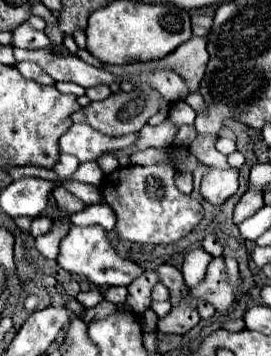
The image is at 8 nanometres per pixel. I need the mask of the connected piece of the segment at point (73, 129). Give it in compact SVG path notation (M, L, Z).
M72 124L68 132L60 138L60 152L76 156L80 162L92 162L98 160L104 152L134 145L138 138L139 133L110 138L92 128L90 124Z

